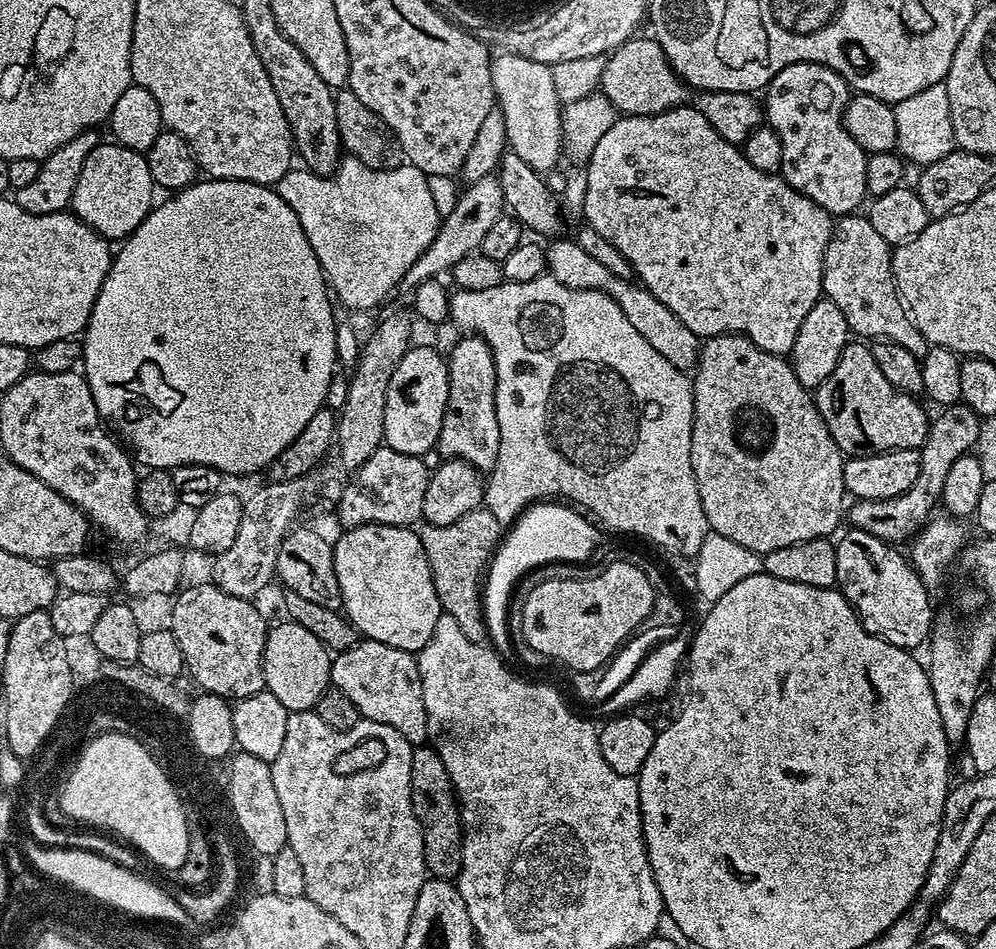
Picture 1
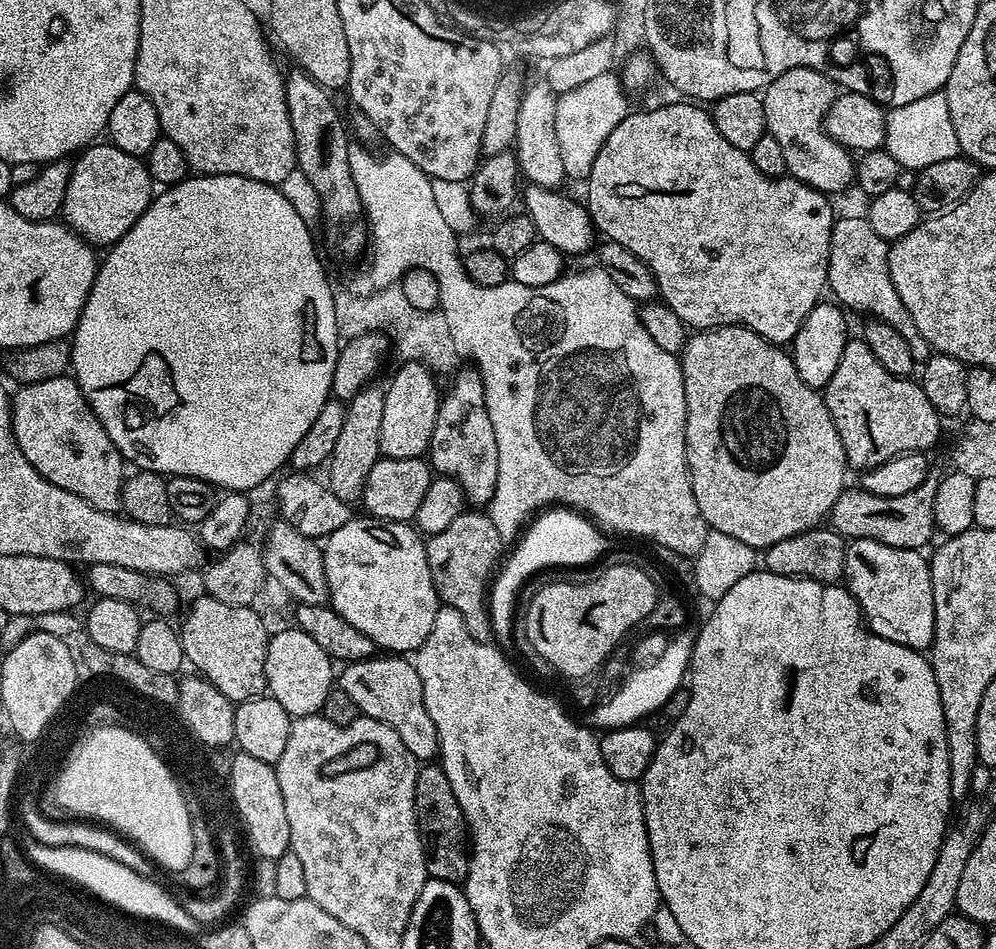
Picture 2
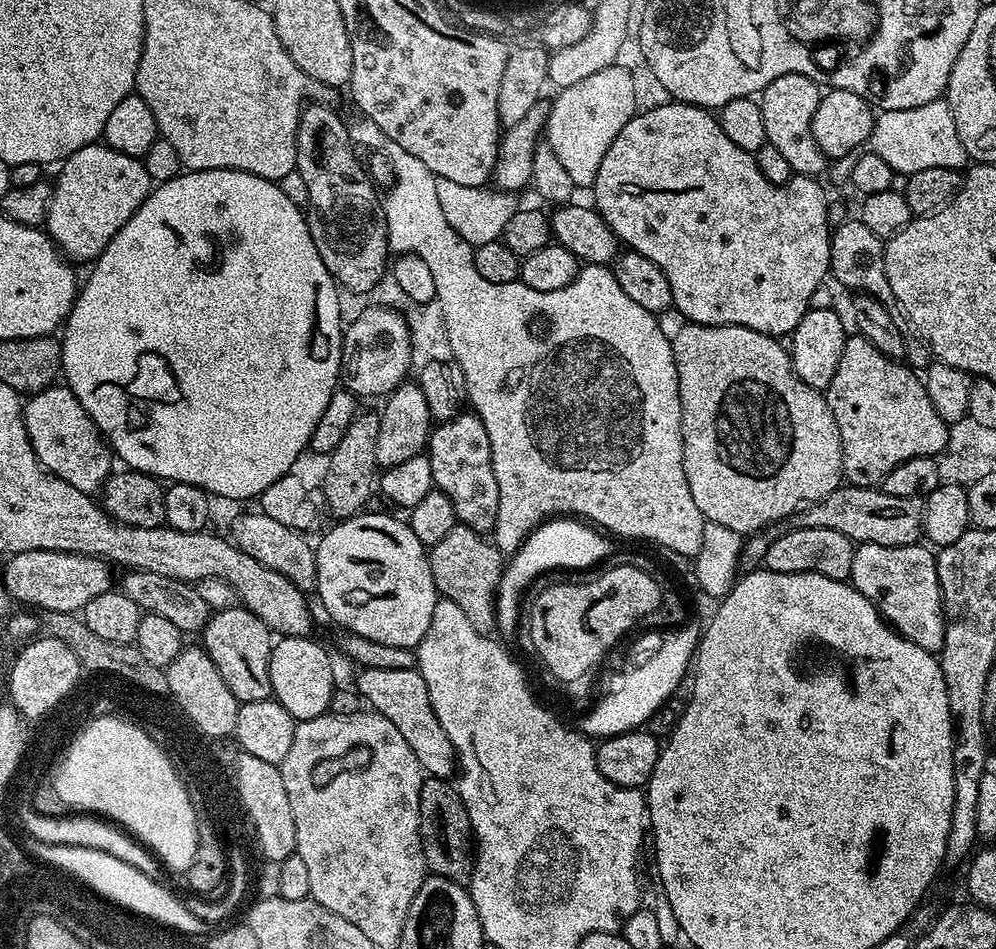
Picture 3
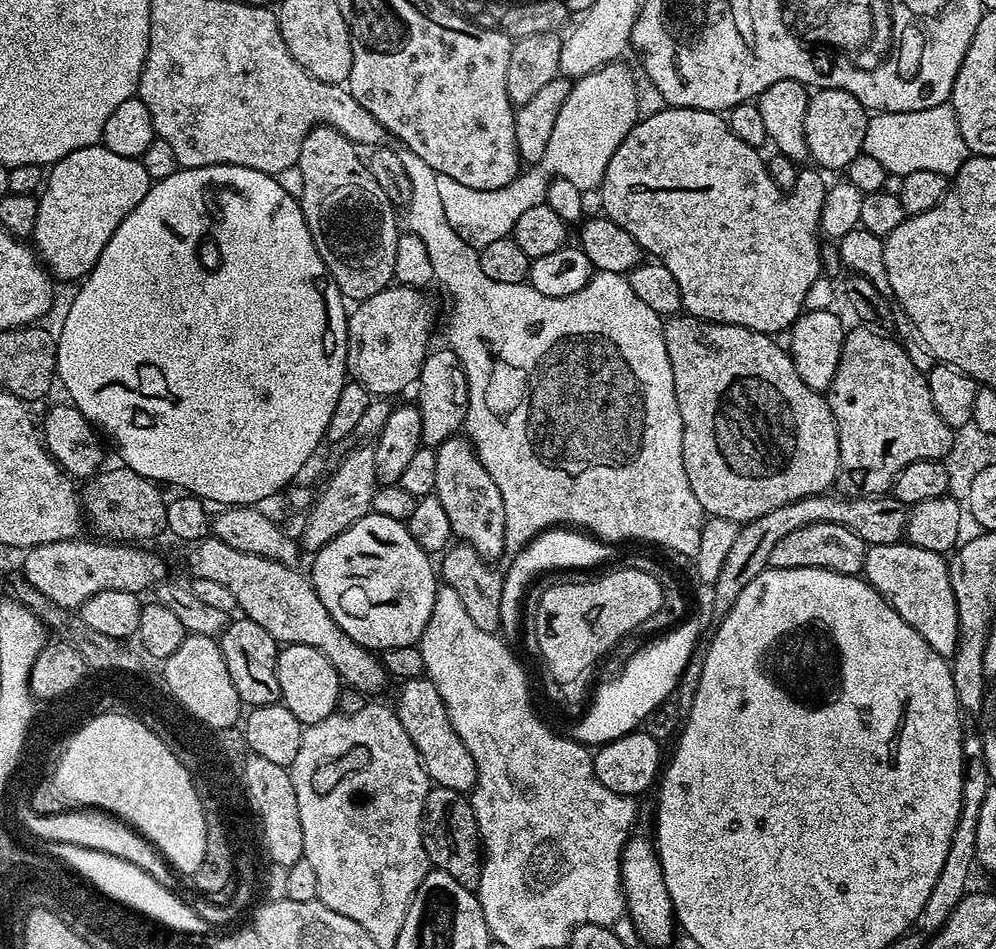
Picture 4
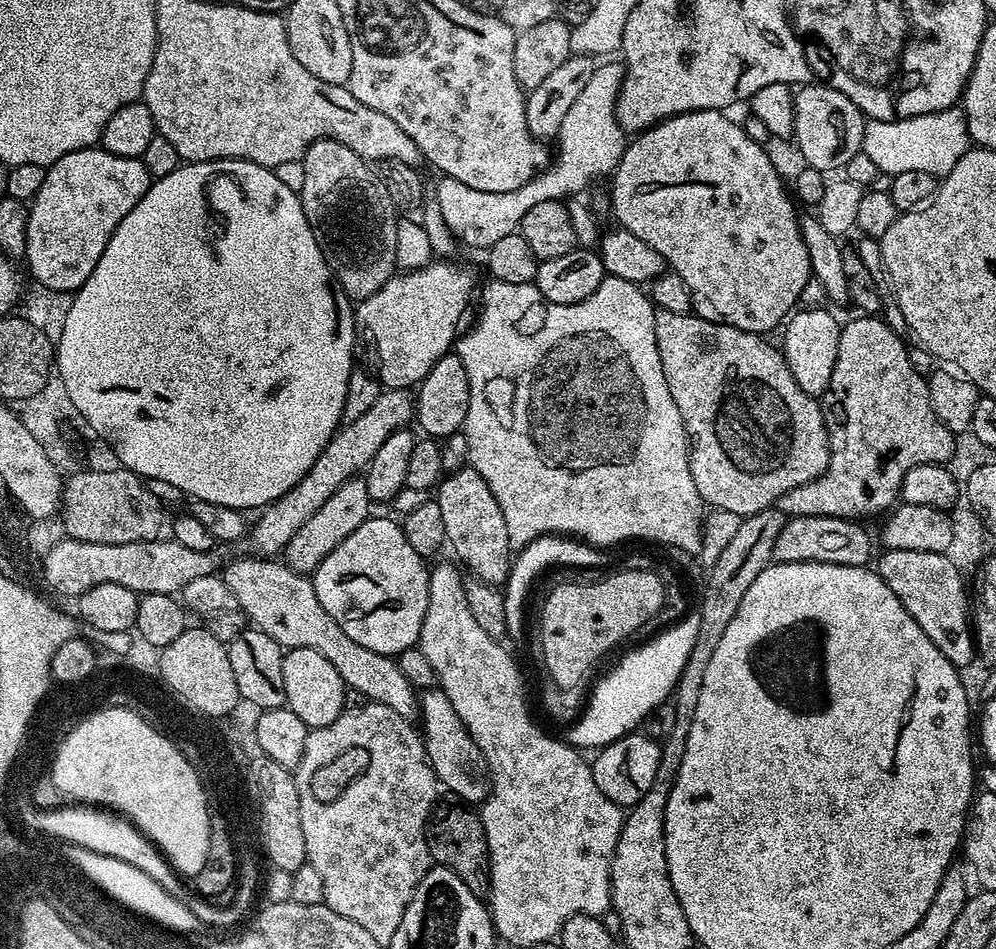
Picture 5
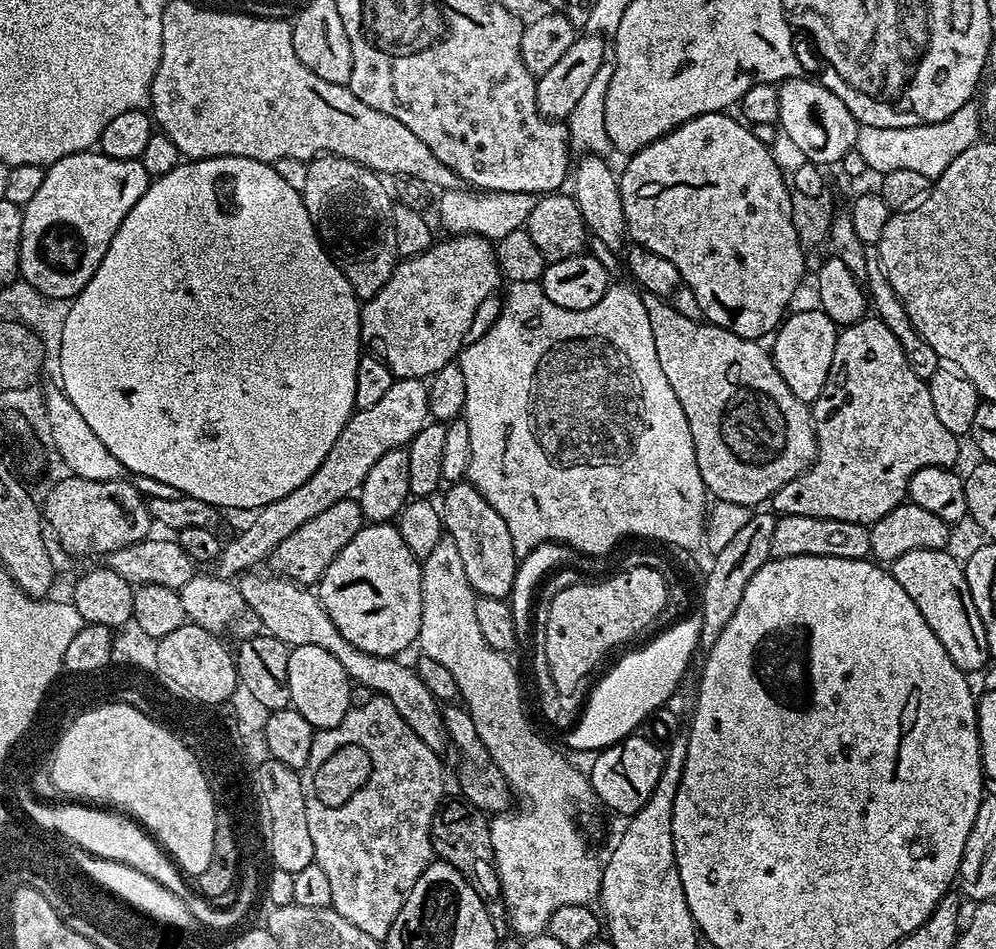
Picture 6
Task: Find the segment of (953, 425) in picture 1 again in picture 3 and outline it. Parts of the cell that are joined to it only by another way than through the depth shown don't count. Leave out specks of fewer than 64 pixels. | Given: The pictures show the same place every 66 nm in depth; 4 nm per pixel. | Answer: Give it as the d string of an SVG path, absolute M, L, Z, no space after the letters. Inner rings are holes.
M841 486L816 504L800 509L791 517L793 528L821 528L838 530L846 534L856 544L873 544L874 546L910 546L921 539L924 531L924 500L919 496L898 498L886 494L879 487L854 488Z

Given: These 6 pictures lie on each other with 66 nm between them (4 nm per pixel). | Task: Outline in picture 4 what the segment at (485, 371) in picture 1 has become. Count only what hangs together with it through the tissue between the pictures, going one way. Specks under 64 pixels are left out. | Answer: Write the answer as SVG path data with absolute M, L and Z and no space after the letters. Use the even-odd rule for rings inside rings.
M457 434L442 442L436 448L438 458L438 478L434 495L438 502L442 502L447 516L450 518L453 537L457 541L470 545L484 560L496 562L499 556L505 555L504 543L506 542L506 506L502 506L502 494L498 494L498 485L490 474L486 474L486 466L478 458L475 446L467 435Z

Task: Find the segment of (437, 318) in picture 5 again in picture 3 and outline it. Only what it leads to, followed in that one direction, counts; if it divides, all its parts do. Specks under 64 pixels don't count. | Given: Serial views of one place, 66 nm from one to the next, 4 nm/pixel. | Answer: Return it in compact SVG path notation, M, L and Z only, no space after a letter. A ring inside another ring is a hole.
M365 307L361 315L343 329L343 333L340 380L353 396L387 398L398 385L409 379L408 371L412 372L414 368L411 338L405 317L395 307Z

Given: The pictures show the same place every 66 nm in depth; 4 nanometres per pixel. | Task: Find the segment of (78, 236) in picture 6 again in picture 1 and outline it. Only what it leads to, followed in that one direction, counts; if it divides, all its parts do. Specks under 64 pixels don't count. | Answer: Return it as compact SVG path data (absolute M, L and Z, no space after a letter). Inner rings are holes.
M102 142L90 150L90 158L82 162L82 174L78 174L78 186L74 186L70 208L82 223L90 226L99 236L109 242L120 242L152 211L152 192L154 185L147 155L115 142Z

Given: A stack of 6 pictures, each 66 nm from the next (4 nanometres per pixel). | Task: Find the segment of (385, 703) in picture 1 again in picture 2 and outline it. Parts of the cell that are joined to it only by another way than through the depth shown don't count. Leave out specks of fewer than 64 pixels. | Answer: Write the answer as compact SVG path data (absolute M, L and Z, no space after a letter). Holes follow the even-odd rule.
M377 654L365 660L354 660L343 665L344 673L339 673L338 686L354 698L354 706L358 706L361 716L382 722L402 738L406 750L417 762L432 762L437 759L440 743L434 730L434 722L430 722L430 714L426 714L426 698L422 698L422 678L418 678L418 670L411 659L400 654Z

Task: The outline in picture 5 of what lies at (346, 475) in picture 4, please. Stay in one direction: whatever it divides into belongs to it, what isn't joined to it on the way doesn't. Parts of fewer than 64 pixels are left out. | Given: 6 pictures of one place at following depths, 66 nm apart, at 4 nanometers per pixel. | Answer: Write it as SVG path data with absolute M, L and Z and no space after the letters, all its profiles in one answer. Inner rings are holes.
M353 478L342 482L342 486L334 490L334 494L330 494L330 502L326 502L322 510L314 510L314 514L306 518L298 534L290 538L290 542L284 547L282 553L283 563L298 573L315 572L316 567L326 558L326 554L330 554L330 550L346 542L346 538L350 538L350 534L354 534L354 530L358 530L362 522L370 519L370 513L373 511L371 508L374 508L374 502L366 490L366 482L363 478Z

